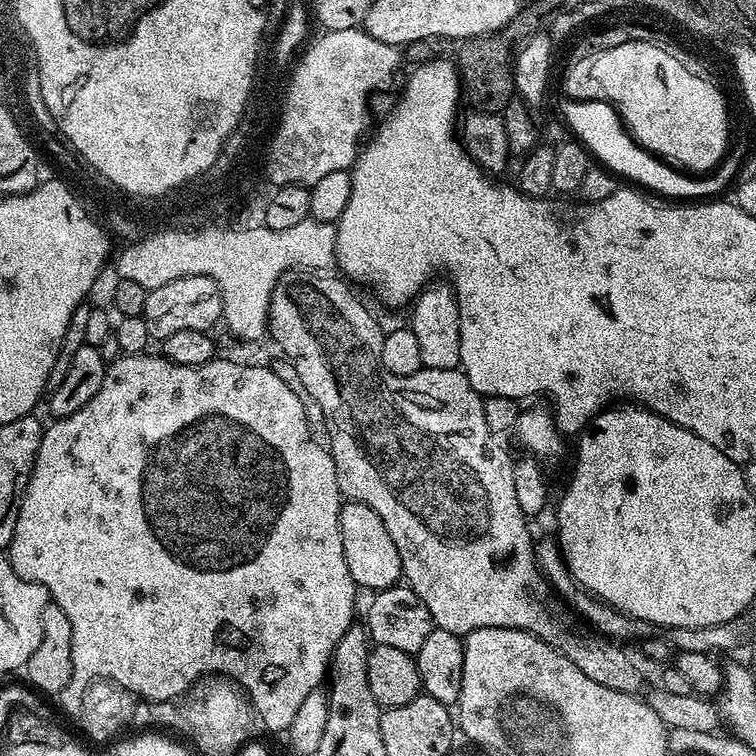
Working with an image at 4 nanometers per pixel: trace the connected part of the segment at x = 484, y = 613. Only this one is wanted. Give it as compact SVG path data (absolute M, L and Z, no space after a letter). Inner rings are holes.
M293 270L285 272L280 277L270 298L270 310L268 311L270 340L272 336L273 342L292 359L292 368L296 371L297 378L300 379L299 387L303 389L306 396L306 391L308 391L307 399L309 401L312 399L324 411L324 416L328 419L329 426L332 427L330 451L336 467L341 497L345 501L353 500L370 506L370 510L374 510L374 514L382 518L390 538L394 538L394 546L398 546L398 558L402 558L402 570L404 571L403 579L407 587L411 588L414 594L418 594L418 598L422 598L426 610L430 610L433 625L442 630L450 630L450 634L461 638L468 636L474 630L483 628L517 628L551 644L563 656L570 658L570 662L574 662L574 666L578 666L578 670L582 670L586 678L598 682L598 686L610 686L610 690L618 690L622 694L631 696L643 693L645 691L644 676L632 665L631 658L619 648L621 646L619 643L609 642L596 634L575 636L574 633L564 629L562 621L551 620L548 617L547 600L550 587L547 580L541 576L540 568L536 564L533 552L534 535L532 536L531 530L528 529L529 517L525 516L518 506L518 497L514 491L514 470L512 469L514 460L513 457L508 457L506 449L496 445L499 444L497 437L492 435L490 426L486 426L486 414L482 414L484 402L480 393L474 390L474 386L470 386L470 382L464 377L459 367L430 369L422 366L413 376L396 376L393 372L389 372L382 359L385 329L380 329L380 324L372 317L371 310L347 288L349 285L339 275L331 276L330 273L331 271L328 270Z

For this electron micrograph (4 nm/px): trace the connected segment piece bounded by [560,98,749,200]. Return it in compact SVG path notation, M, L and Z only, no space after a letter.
M565 99L560 112L571 132L584 145L589 153L603 167L619 177L626 177L631 183L654 191L662 196L674 198L673 200L706 200L721 195L727 187L737 179L744 161L749 155L747 144L736 139L725 153L724 159L707 176L695 176L674 167L671 163L660 159L658 156L646 150L641 150L637 142L627 132L626 127L617 115L616 109L605 102L578 102Z

